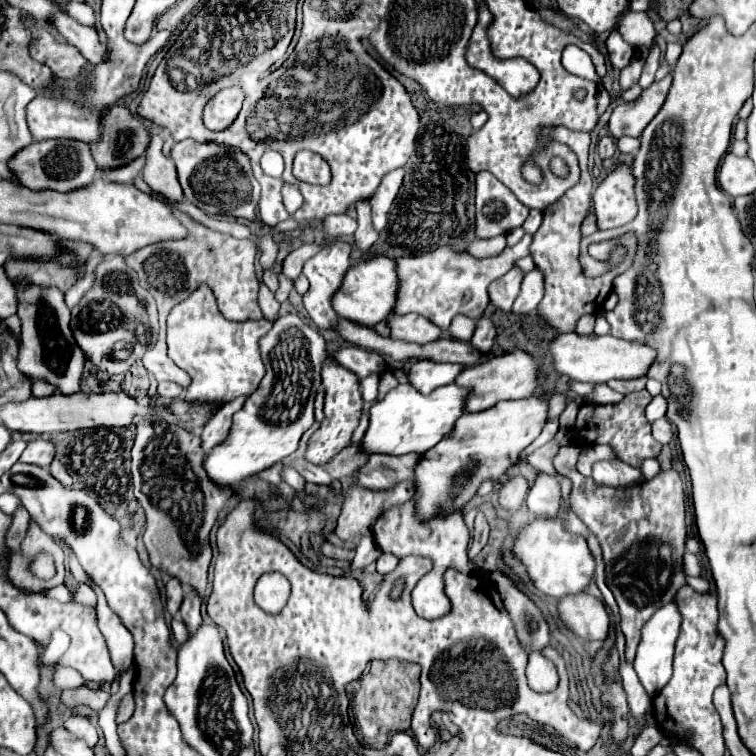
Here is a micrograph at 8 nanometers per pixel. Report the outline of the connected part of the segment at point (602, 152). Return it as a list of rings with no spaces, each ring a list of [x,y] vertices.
[[[609,135],[601,137],[601,141],[599,141],[599,157],[601,159],[609,159],[609,157],[613,157],[615,151],[617,151],[617,147],[615,147],[613,139]]]

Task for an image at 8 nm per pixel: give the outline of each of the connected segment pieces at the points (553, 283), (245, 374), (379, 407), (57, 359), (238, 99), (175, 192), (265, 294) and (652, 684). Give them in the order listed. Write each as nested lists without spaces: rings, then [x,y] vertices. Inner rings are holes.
[[[547,127],[541,131],[539,143],[543,145],[547,141],[559,141],[559,143],[569,145],[571,151],[577,155],[579,167],[581,167],[579,183],[567,189],[567,193],[559,201],[543,209],[541,227],[533,235],[533,241],[529,247],[531,251],[529,255],[533,257],[535,267],[543,273],[543,279],[545,279],[545,297],[537,307],[537,317],[543,319],[547,325],[551,325],[557,333],[567,333],[575,329],[575,323],[581,315],[597,313],[597,309],[601,309],[601,303],[607,299],[607,293],[611,293],[613,277],[619,275],[619,271],[615,267],[599,277],[587,277],[579,265],[579,241],[581,241],[579,227],[585,215],[589,213],[591,195],[594,191],[593,176],[588,166],[590,134],[575,133],[567,127]]]
[[[199,287],[183,303],[175,305],[167,319],[169,357],[191,375],[185,399],[189,403],[213,403],[221,407],[241,395],[251,395],[263,379],[263,363],[259,355],[259,339],[271,329],[267,319],[259,321],[227,321],[215,303],[209,287]]]
[[[409,383],[397,385],[391,389],[383,401],[375,401],[369,409],[369,427],[361,439],[361,449],[367,455],[385,453],[385,455],[405,455],[419,453],[423,455],[433,445],[437,445],[447,431],[451,431],[455,419],[463,413],[465,395],[469,391],[457,387],[455,383],[443,385],[429,395],[419,395]]]
[[[15,283],[15,291],[17,291],[17,317],[21,319],[21,347],[19,347],[19,359],[17,359],[17,367],[19,371],[23,371],[27,377],[31,379],[47,379],[51,381],[61,393],[77,393],[79,387],[79,377],[83,371],[83,363],[85,363],[85,353],[79,349],[73,331],[71,331],[71,309],[65,305],[65,295],[63,291],[59,291],[57,287],[41,287],[35,283],[25,283],[25,291],[23,287],[17,287]]]
[[[227,87],[217,91],[203,109],[203,123],[211,131],[227,129],[241,111],[245,93],[241,87]]]
[[[153,135],[151,137],[151,147],[147,147],[147,153],[145,153],[147,155],[147,165],[143,169],[143,179],[153,191],[163,193],[169,199],[183,201],[183,191],[181,191],[181,185],[177,181],[175,165],[171,163],[169,157],[161,155],[161,147],[163,147],[161,137]]]
[[[261,283],[261,289],[259,289],[259,305],[261,305],[261,311],[263,315],[273,321],[279,313],[279,301],[273,297],[273,293],[267,289],[265,283]]]
[[[673,603],[657,609],[653,613],[653,617],[643,625],[641,629],[641,643],[637,647],[637,655],[635,655],[635,671],[641,679],[641,685],[645,687],[645,691],[655,697],[671,679],[671,663],[673,663],[673,651],[675,651],[675,641],[679,635],[679,609],[673,607]]]

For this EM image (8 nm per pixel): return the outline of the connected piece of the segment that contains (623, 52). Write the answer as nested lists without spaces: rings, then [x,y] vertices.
[[[611,31],[609,39],[607,39],[607,49],[609,49],[609,61],[613,67],[623,69],[631,63],[631,59],[635,57],[635,47],[631,47],[621,35],[619,31]]]

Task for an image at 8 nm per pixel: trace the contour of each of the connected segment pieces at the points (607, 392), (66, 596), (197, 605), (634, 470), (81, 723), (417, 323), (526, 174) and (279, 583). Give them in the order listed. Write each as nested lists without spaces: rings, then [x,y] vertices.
[[[599,383],[599,385],[595,385],[595,389],[593,389],[593,393],[589,393],[589,395],[585,395],[583,399],[585,399],[585,403],[594,403],[594,404],[615,404],[622,401],[624,395],[621,393],[617,393],[617,391],[613,391],[611,387],[607,387],[605,383]]]
[[[61,585],[59,589],[49,589],[49,591],[45,591],[45,595],[51,595],[53,599],[59,599],[61,603],[71,603],[73,601],[73,593],[65,585]]]
[[[185,587],[185,597],[183,597],[183,605],[179,609],[179,615],[185,621],[185,625],[189,627],[189,631],[195,631],[195,627],[199,627],[199,623],[201,623],[201,597],[193,587]]]
[[[613,459],[613,461],[597,461],[592,468],[592,478],[599,485],[627,489],[641,483],[643,475],[639,467],[631,467],[619,459]]]
[[[69,717],[69,719],[65,721],[65,727],[67,727],[71,733],[79,735],[81,739],[85,739],[85,743],[87,743],[89,747],[95,747],[97,741],[99,741],[97,727],[95,727],[89,719],[85,719],[85,717]]]
[[[409,313],[409,315],[401,315],[401,317],[391,315],[389,327],[391,327],[393,339],[407,339],[413,343],[429,343],[429,341],[439,339],[443,333],[429,319],[425,319],[417,313]]]
[[[527,159],[521,167],[523,178],[533,184],[540,184],[542,181],[542,172],[533,159]]]
[[[265,573],[255,587],[255,603],[263,607],[265,611],[281,611],[287,603],[291,587],[287,585],[287,579],[279,573]]]

